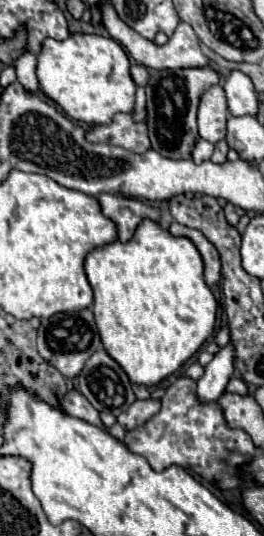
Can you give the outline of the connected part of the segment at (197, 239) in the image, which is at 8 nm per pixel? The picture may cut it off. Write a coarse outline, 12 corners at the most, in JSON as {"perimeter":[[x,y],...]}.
{"perimeter":[[170,225],[172,235],[188,237],[204,259],[206,285],[218,285],[222,277],[216,247],[196,229]]}

